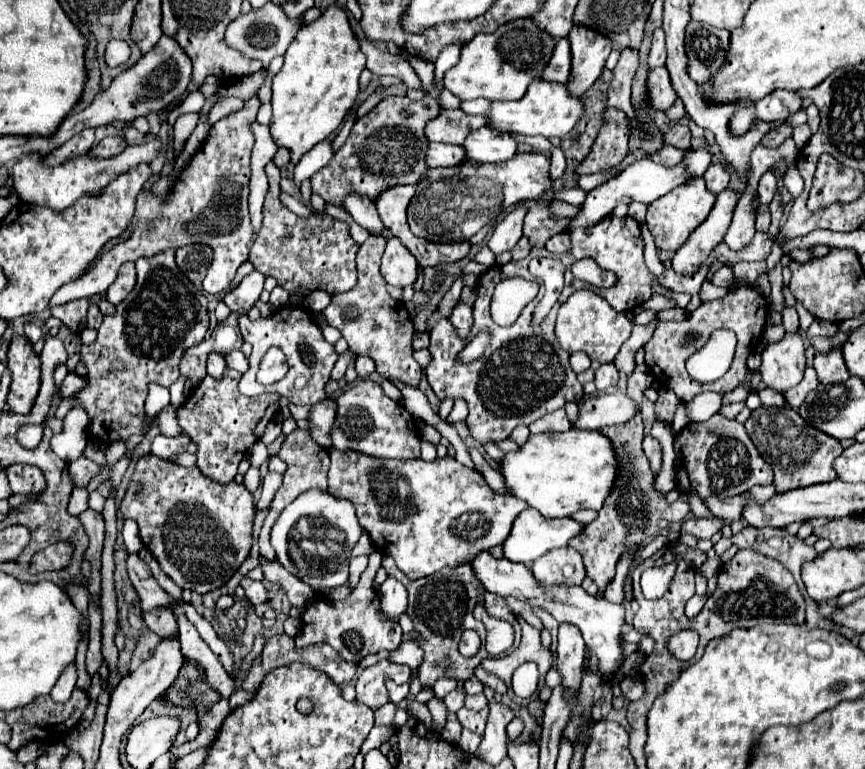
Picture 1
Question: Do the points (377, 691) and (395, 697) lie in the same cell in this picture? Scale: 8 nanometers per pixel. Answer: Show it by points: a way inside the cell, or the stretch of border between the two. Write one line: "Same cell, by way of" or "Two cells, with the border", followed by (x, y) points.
Two cells, with the border (391, 702), (389, 691), (385, 686), (385, 679), (391, 679), (397, 685), (403, 685), (410, 679), (411, 670)

